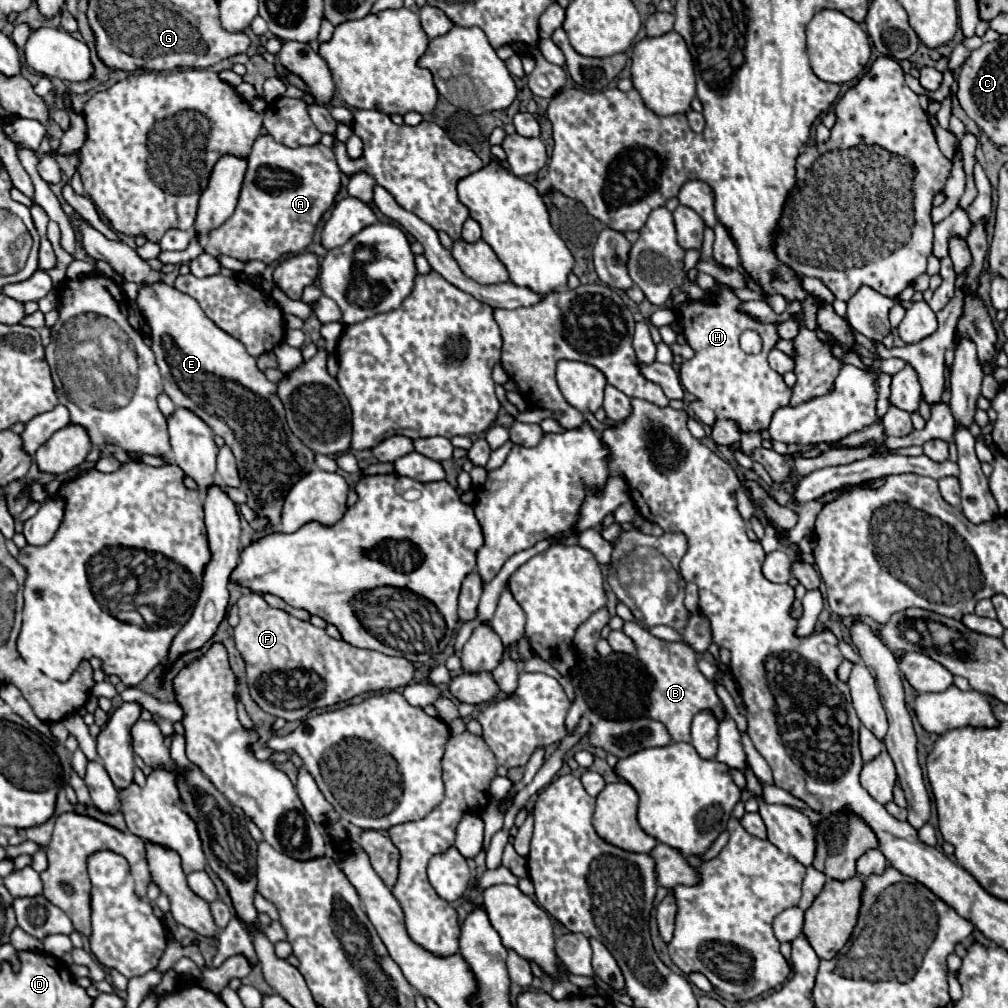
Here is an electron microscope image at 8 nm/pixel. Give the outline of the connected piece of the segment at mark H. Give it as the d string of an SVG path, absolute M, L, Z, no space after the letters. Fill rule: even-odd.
M720 281L718 291L706 303L686 301L676 309L676 323L682 327L686 343L694 349L694 357L680 365L682 387L708 403L718 419L734 419L742 431L762 431L770 425L772 415L790 403L792 389L784 383L784 377L768 365L768 353L780 341L778 323L760 323L748 313L740 311L742 299L730 285ZM746 329L754 329L762 337L762 353L748 355L740 349L738 339Z

